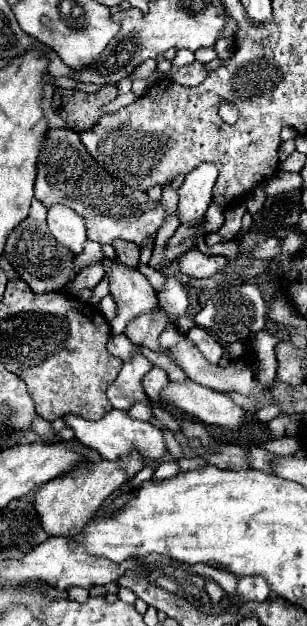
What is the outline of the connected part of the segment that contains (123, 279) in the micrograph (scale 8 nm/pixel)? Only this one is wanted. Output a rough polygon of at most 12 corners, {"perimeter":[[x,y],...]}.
{"perimeter":[[112,260],[108,280],[122,334],[138,314],[160,310],[156,290],[138,268]]}

